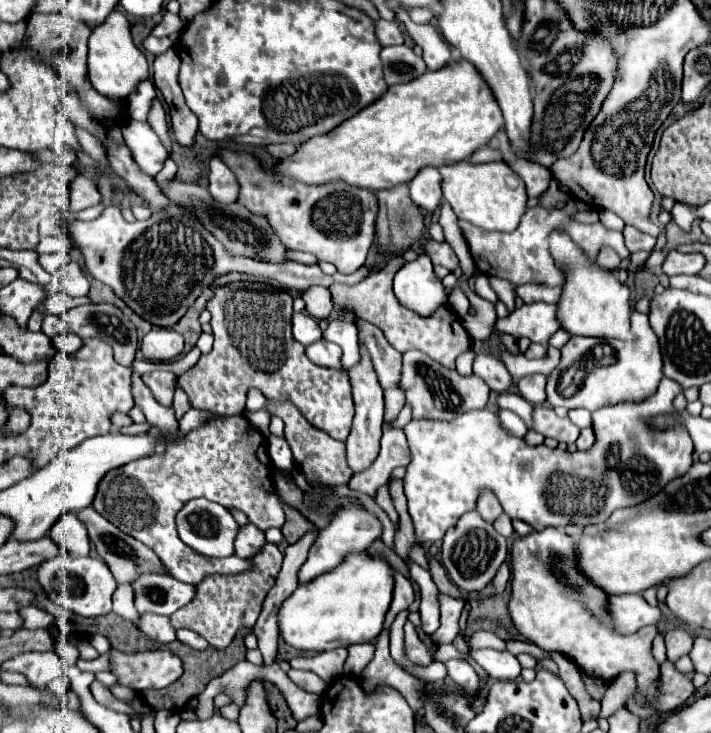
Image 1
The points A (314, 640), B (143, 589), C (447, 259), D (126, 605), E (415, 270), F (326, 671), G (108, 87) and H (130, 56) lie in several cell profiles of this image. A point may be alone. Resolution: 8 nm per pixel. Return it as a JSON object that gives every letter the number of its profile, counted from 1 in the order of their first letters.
{"A":1,"B":2,"C":3,"D":4,"E":5,"F":6,"G":7,"H":7}

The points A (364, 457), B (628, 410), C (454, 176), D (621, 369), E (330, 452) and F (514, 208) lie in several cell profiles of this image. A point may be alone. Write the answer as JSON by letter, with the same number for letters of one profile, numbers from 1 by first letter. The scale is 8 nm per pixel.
{"A":1,"B":2,"C":3,"D":4,"E":5,"F":3}

